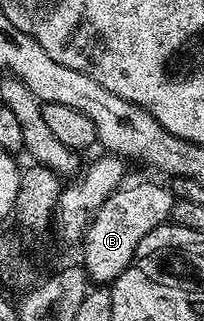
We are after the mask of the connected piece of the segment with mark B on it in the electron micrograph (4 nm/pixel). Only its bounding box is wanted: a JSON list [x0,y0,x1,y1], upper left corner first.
[80,183,175,285]

